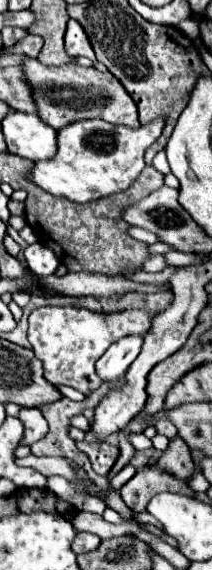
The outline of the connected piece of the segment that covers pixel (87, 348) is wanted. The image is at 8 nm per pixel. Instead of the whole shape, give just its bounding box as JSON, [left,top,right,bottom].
[29,306,153,394]

